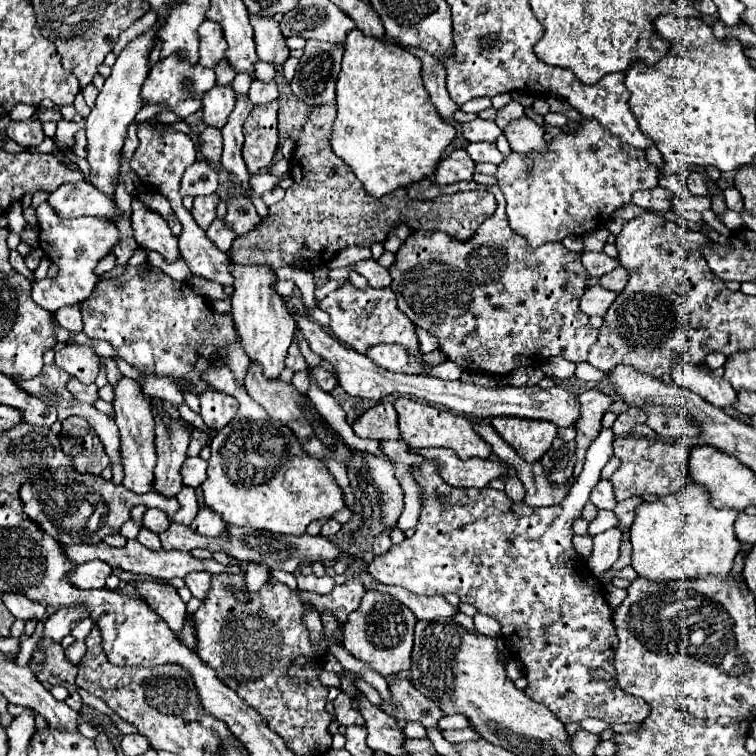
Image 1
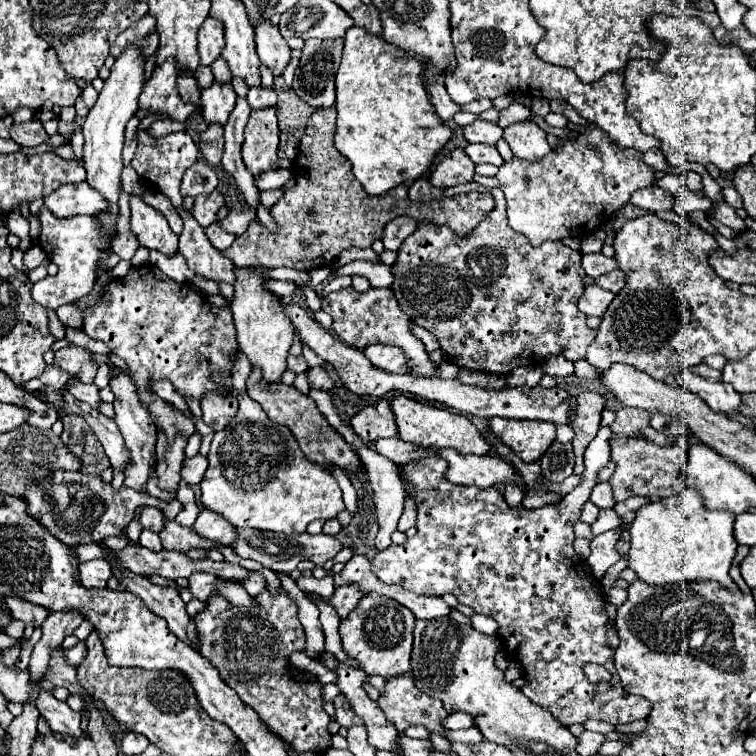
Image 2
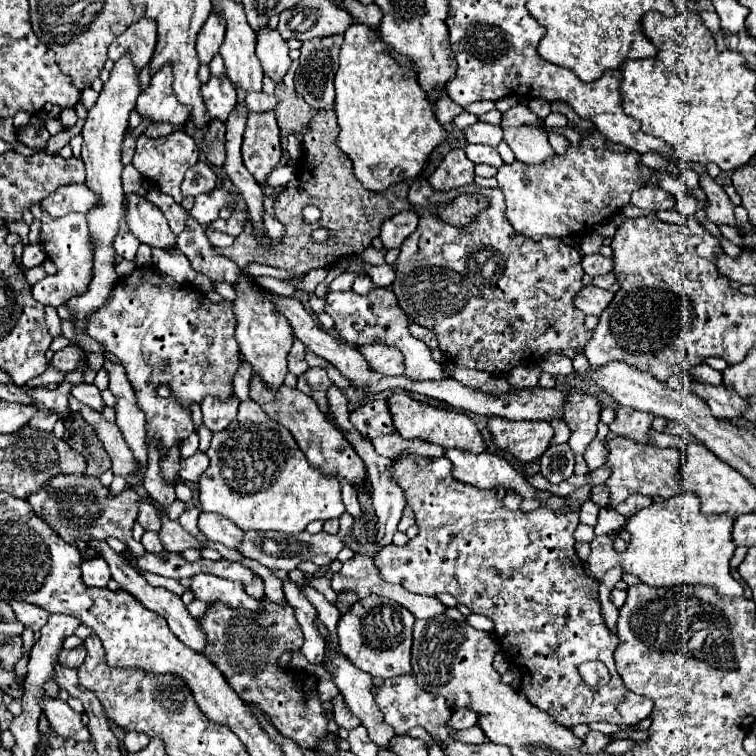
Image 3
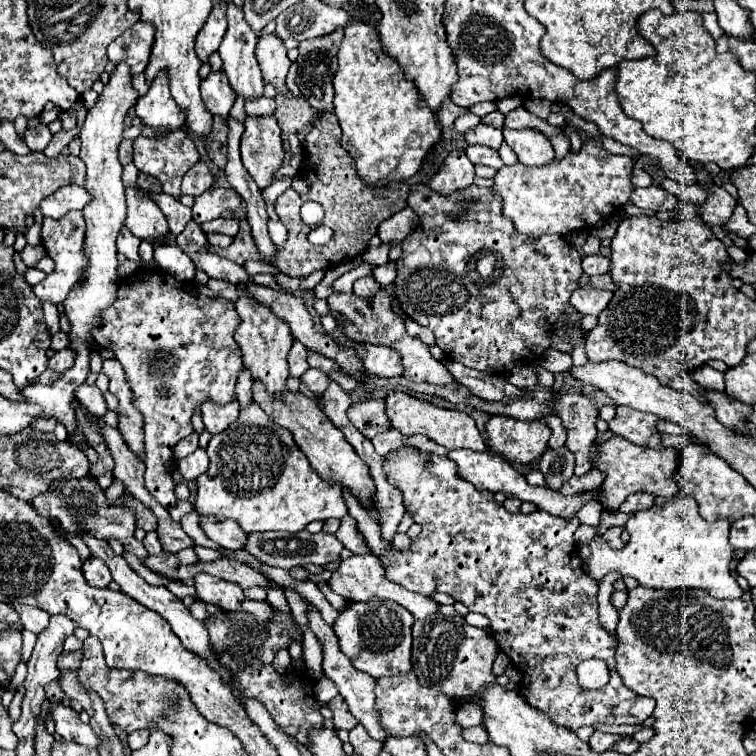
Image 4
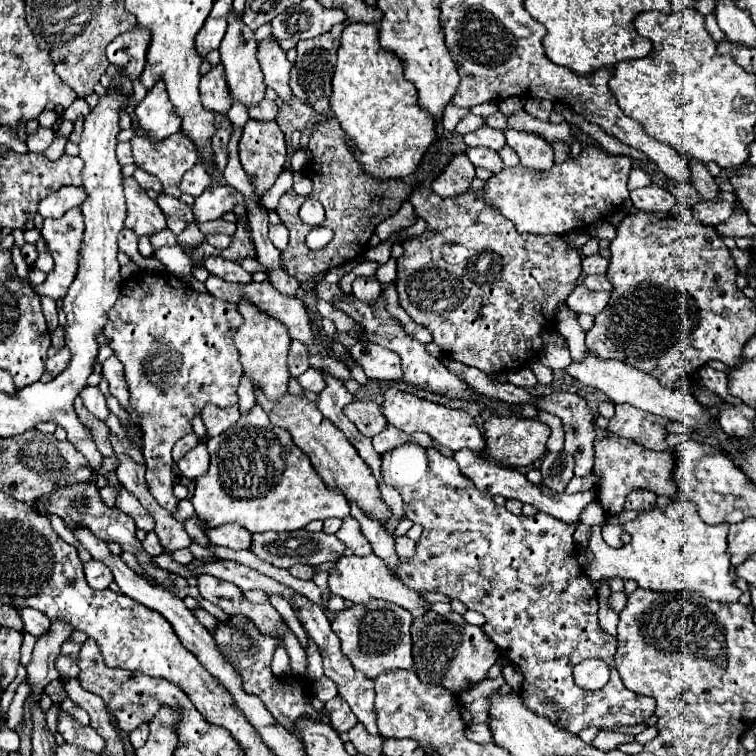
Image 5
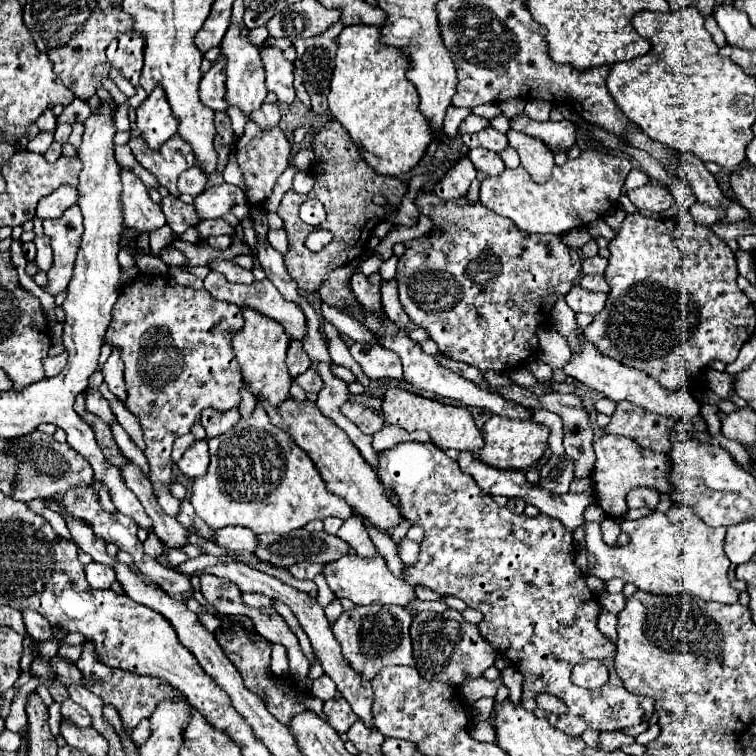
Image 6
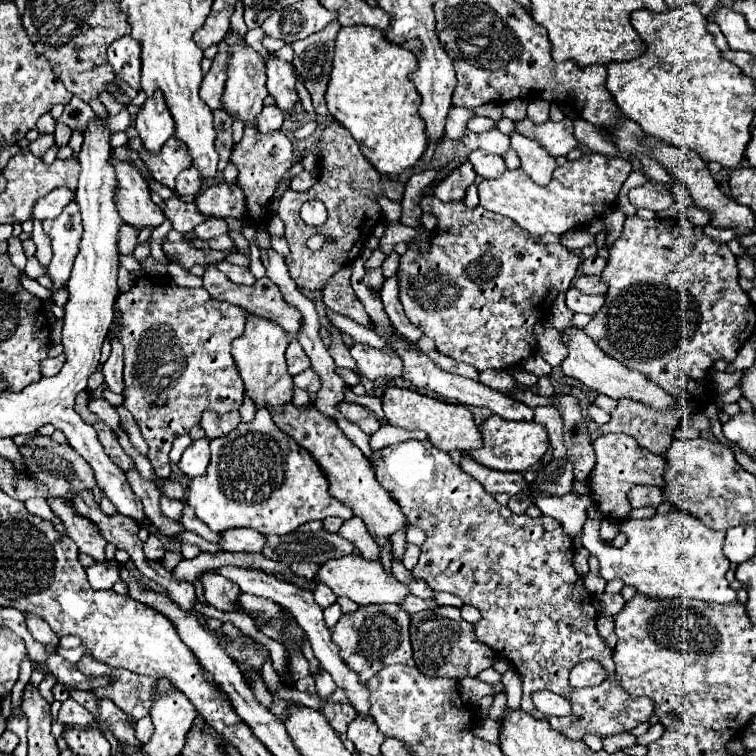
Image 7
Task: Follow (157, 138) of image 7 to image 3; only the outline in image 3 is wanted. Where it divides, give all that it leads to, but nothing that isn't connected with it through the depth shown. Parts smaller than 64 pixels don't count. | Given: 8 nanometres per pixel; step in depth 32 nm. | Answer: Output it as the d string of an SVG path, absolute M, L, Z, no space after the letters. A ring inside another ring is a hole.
M164 66L150 80L150 86L138 96L138 114L154 122L184 124L188 120L188 108L180 106L172 92L172 68Z

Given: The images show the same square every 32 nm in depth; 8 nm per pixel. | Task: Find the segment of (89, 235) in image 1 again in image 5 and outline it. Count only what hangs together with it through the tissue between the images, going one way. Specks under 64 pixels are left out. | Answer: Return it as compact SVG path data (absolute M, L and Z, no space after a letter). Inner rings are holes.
M78 208L68 210L62 218L52 220L46 218L44 226L42 226L42 238L46 240L46 246L56 262L54 270L48 274L48 278L36 288L38 296L48 296L52 300L62 300L72 284L72 280L76 278L76 268L80 264L80 244L82 244L82 234L84 234L84 220L82 220L82 212Z

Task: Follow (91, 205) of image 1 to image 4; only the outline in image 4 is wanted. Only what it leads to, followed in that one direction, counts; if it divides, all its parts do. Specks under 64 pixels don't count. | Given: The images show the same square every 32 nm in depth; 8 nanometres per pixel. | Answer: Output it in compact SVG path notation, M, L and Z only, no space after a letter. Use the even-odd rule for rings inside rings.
M64 186L56 190L52 196L44 198L40 202L40 210L44 216L60 218L70 210L82 210L86 208L88 200L92 200L92 194L84 186Z

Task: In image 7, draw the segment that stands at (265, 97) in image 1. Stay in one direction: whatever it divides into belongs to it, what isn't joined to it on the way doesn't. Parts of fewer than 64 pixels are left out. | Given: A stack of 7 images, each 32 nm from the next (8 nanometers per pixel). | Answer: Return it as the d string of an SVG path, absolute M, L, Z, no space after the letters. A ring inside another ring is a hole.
M264 106L260 116L256 116L256 124L258 124L258 130L268 134L268 132L274 132L274 130L280 130L282 128L282 112L280 108L276 106Z

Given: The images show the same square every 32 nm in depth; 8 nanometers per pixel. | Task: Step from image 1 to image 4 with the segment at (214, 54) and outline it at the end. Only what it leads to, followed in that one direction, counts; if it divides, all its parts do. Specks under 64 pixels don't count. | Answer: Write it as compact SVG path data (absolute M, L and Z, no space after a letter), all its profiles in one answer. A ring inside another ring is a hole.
M222 2L214 6L214 10L210 12L206 24L202 26L196 38L196 54L202 62L208 62L210 54L218 50L220 40L224 38L224 28L226 28L226 14L224 14L224 2Z

